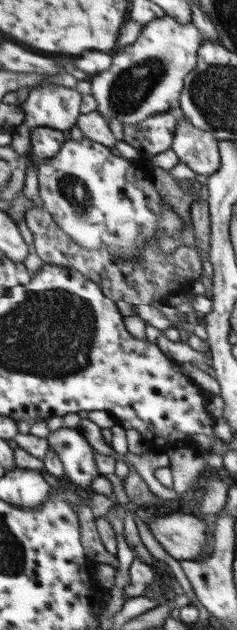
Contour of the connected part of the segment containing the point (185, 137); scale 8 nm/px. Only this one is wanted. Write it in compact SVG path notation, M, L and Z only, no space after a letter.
M179 114L171 150L179 157L179 163L191 168L196 175L207 178L215 175L221 167L221 153L214 135L197 129Z

